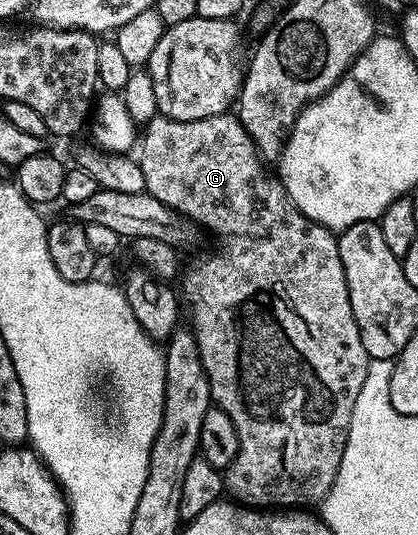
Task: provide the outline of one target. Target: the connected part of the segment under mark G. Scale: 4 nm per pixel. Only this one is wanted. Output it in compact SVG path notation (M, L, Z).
M229 112L221 113L215 117L209 117L203 121L177 121L171 117L156 116L151 121L146 122L140 133L140 149L142 145L142 154L137 154L136 160L139 167L144 171L144 183L146 184L146 192L153 195L156 199L160 199L160 203L164 203L168 207L172 207L172 211L176 211L180 215L187 217L189 221L195 221L197 225L202 226L207 234L215 233L218 236L219 253L214 253L211 257L206 257L203 261L198 261L190 270L181 278L183 294L190 293L190 321L194 331L194 338L200 347L200 357L204 363L204 369L208 375L208 383L210 384L210 399L217 408L224 410L232 419L232 424L236 427L236 435L240 439L240 447L236 451L236 459L232 459L230 466L224 470L224 489L227 494L235 502L241 503L247 507L310 507L313 503L321 502L326 492L332 487L332 483L336 479L336 471L340 471L340 459L344 455L344 447L346 446L346 436L350 430L350 420L352 419L352 407L356 407L356 395L360 395L360 387L364 387L364 379L368 375L368 367L371 363L371 357L364 351L364 343L360 339L360 327L354 318L352 311L352 303L348 295L348 283L346 282L346 272L344 271L344 263L340 259L340 251L338 250L338 237L335 230L325 229L320 223L316 223L312 219L308 219L296 207L296 203L290 201L288 191L283 187L281 180L273 172L270 173L265 169L264 158L259 153L257 147L252 143L252 139L248 135L248 131L244 131L244 127L238 122L237 116L231 115Z

